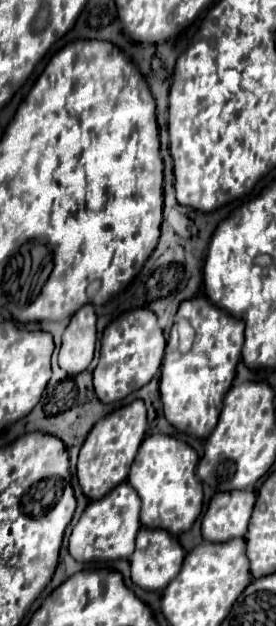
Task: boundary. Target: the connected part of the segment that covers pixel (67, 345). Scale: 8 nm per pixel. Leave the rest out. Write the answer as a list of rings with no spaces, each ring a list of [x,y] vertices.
[[[83,305],[67,325],[63,333],[63,345],[59,351],[59,367],[69,375],[85,371],[95,353],[97,329],[95,329],[93,305]]]

